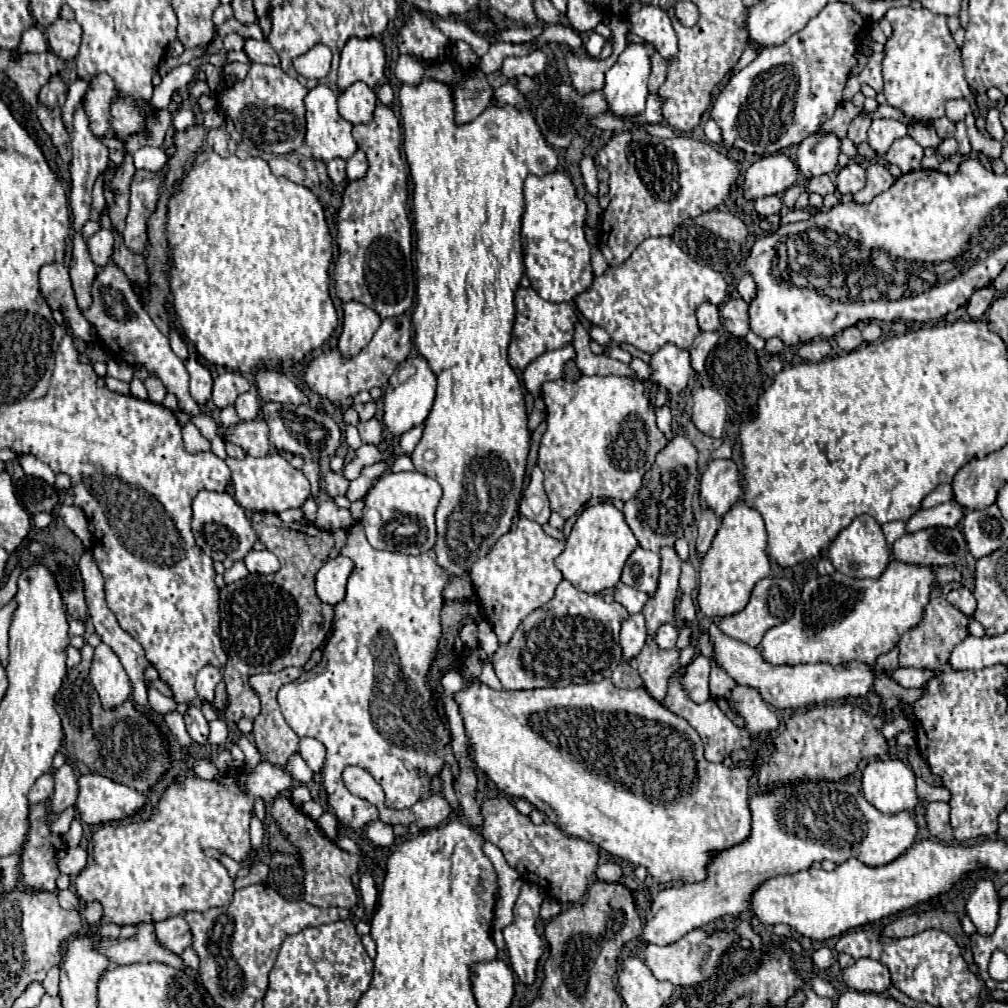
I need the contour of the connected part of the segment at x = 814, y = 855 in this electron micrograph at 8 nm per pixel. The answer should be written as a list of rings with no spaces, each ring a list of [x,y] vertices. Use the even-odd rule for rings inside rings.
[[[850,782],[782,784],[768,794],[752,796],[750,810],[750,838],[740,846],[732,846],[732,850],[716,854],[704,882],[674,884],[654,898],[638,938],[640,944],[674,944],[684,934],[726,914],[736,916],[744,912],[752,890],[770,876],[808,870],[814,862],[822,860],[842,864],[854,856],[872,868],[886,866],[902,856],[916,840],[916,822],[908,812],[894,816],[882,814]],[[818,840],[824,840],[824,844]]]

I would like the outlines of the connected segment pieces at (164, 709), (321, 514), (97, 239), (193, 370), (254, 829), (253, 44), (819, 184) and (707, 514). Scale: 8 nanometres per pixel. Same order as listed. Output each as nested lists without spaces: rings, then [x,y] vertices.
[[[148,688],[148,702],[150,706],[160,712],[160,714],[168,714],[168,712],[176,712],[176,702],[164,694],[160,694],[154,688]]]
[[[322,500],[322,502],[318,502],[318,512],[316,512],[314,524],[328,532],[334,532],[338,528],[348,530],[354,524],[354,518],[348,508],[338,508],[334,500]]]
[[[100,228],[92,238],[88,238],[88,252],[90,258],[96,266],[106,266],[110,256],[112,256],[112,246],[114,246],[114,236],[110,230]]]
[[[196,358],[186,360],[186,370],[190,374],[190,396],[198,406],[204,406],[212,394],[212,376],[208,368],[196,362]]]
[[[252,816],[250,840],[252,840],[252,846],[254,846],[254,848],[260,848],[260,846],[262,846],[262,840],[264,840],[264,826],[262,826],[262,822],[260,822],[256,816]]]
[[[246,40],[244,52],[250,56],[252,62],[280,66],[280,56],[272,50],[272,46],[266,40]]]
[[[820,176],[820,178],[808,180],[808,192],[816,192],[820,196],[826,196],[826,194],[834,194],[836,186],[830,180],[830,176]]]
[[[704,510],[702,520],[698,524],[698,538],[696,538],[696,558],[698,560],[702,560],[704,554],[710,550],[710,544],[716,536],[718,526],[720,526],[720,520],[710,510]]]

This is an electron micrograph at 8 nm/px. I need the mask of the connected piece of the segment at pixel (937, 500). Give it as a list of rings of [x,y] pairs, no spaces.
[[[940,484],[932,494],[928,494],[928,498],[924,498],[922,506],[924,508],[932,508],[936,504],[942,504],[942,502],[948,502],[954,498],[954,492],[952,492],[952,484]]]

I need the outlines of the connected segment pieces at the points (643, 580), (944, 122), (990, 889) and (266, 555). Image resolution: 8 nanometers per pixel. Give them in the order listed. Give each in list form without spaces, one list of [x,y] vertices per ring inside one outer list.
[[[638,546],[628,556],[620,580],[626,586],[632,586],[652,596],[658,588],[658,576],[660,576],[660,556],[656,552],[650,552]]]
[[[938,118],[938,120],[932,120],[930,124],[936,128],[936,132],[938,132],[940,138],[950,138],[950,136],[954,136],[954,122],[952,122],[952,120],[948,120],[948,118]]]
[[[990,878],[978,880],[968,898],[966,912],[980,934],[992,934],[992,930],[996,928],[998,906],[1000,906],[1000,898],[994,888],[994,882]]]
[[[250,550],[244,558],[244,564],[252,574],[274,574],[276,570],[280,570],[278,558],[268,550]]]

